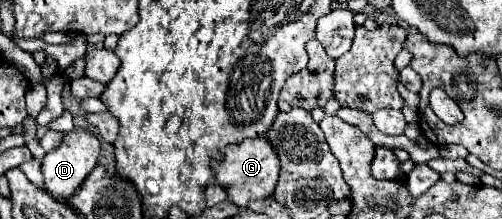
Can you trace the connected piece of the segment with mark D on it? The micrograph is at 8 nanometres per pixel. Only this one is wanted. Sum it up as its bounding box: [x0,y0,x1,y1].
[41,128,99,200]

